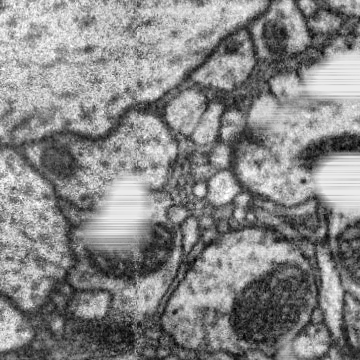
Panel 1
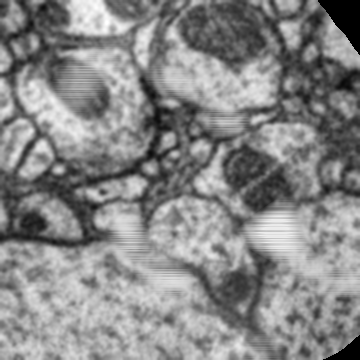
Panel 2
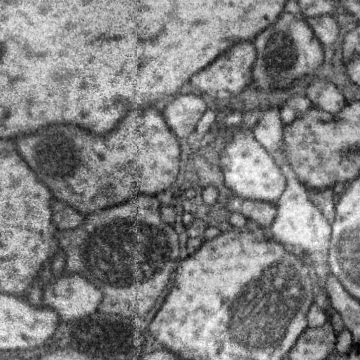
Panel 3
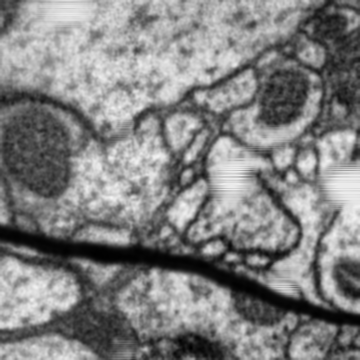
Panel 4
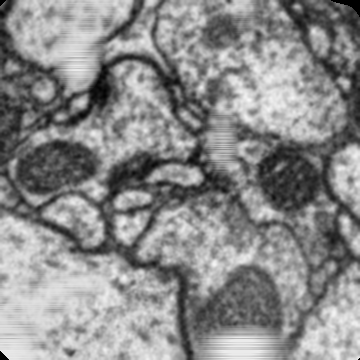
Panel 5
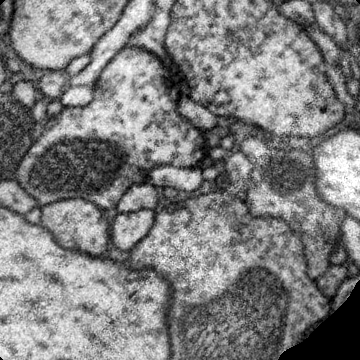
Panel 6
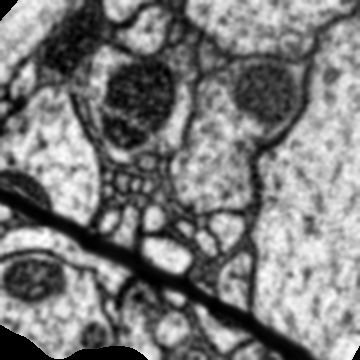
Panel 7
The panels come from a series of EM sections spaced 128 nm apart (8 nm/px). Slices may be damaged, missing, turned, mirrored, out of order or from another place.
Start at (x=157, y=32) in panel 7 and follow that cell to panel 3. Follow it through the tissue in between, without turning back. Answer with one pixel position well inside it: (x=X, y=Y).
(x=71, y=295)

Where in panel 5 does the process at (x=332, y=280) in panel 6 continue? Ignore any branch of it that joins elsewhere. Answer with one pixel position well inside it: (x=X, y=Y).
(x=317, y=280)

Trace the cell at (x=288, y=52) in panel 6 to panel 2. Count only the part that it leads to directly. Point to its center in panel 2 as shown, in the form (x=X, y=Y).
(x=216, y=54)

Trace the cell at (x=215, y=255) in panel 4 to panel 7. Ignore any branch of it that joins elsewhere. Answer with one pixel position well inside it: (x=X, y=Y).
(x=107, y=222)

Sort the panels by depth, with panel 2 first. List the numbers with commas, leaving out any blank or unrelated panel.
2, 1, 3, 7, 4, 5, 6

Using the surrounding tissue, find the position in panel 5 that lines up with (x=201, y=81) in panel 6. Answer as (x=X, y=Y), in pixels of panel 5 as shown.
(x=203, y=81)

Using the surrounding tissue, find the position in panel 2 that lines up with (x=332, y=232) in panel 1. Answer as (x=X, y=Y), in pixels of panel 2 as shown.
(x=137, y=25)

